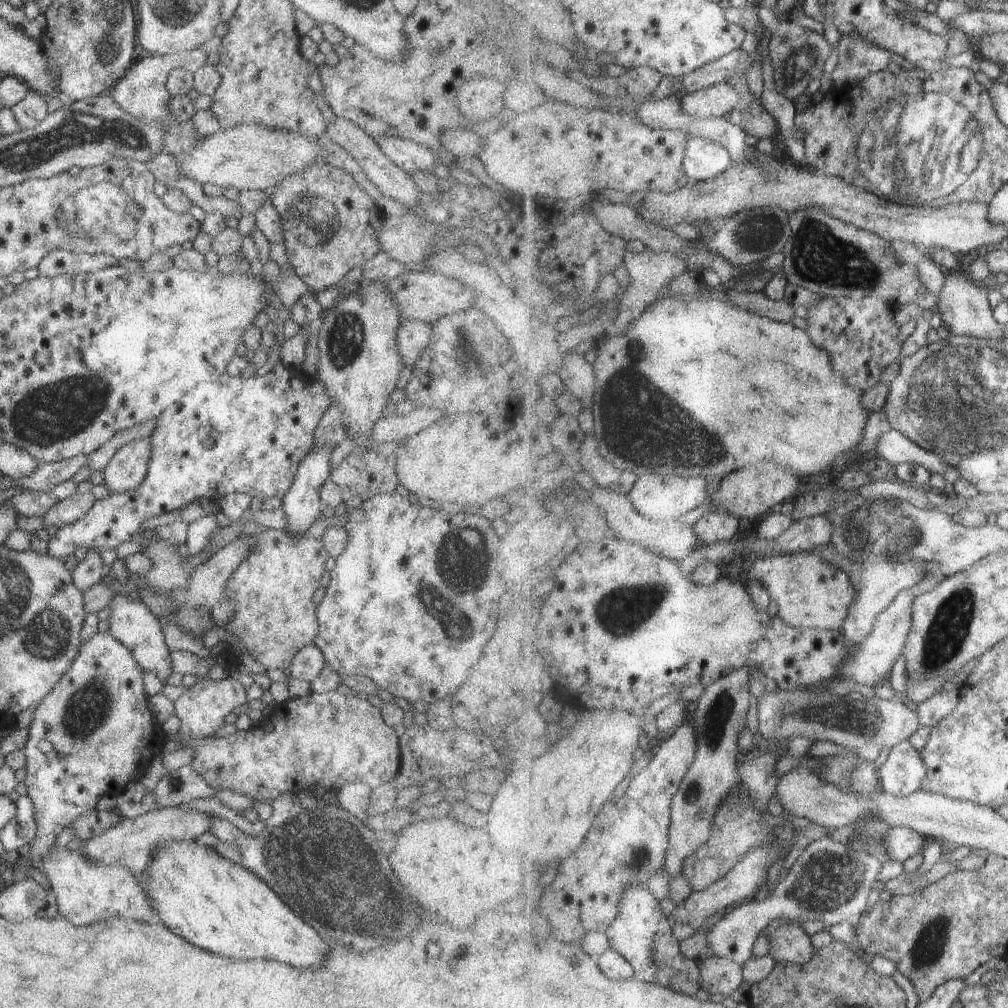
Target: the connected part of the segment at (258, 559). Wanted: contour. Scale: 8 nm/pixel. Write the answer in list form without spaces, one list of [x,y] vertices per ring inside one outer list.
[[[264,527],[263,532],[257,532],[253,537],[254,542],[250,546],[250,552],[224,584],[223,600],[234,602],[234,616],[222,628],[232,634],[235,641],[242,643],[252,658],[267,670],[288,670],[295,654],[304,646],[313,644],[318,634],[319,622],[312,596],[321,587],[320,578],[324,574],[324,563],[329,555],[322,540],[316,539],[309,533],[292,536],[284,529]]]

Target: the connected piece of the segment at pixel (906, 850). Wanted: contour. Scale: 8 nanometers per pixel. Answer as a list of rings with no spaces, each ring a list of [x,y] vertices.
[[[906,826],[892,827],[888,836],[884,836],[884,838],[886,838],[884,846],[888,846],[892,861],[900,860],[902,863],[916,854],[925,852],[929,840]]]

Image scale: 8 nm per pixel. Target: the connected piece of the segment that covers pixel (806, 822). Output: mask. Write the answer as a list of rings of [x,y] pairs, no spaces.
[[[799,813],[798,820],[794,820],[795,829],[798,830],[798,837],[794,843],[791,851],[783,857],[783,869],[791,869],[800,856],[806,852],[806,848],[810,844],[814,844],[817,840],[829,837],[832,829],[825,827],[824,825],[818,824],[810,819],[806,819]]]

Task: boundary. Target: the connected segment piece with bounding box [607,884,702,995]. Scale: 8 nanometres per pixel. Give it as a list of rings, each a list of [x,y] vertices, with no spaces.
[[[634,884],[622,898],[621,911],[614,925],[607,932],[612,947],[625,956],[635,968],[635,978],[645,983],[658,983],[680,989],[687,995],[695,995],[702,987],[701,963],[689,960],[682,952],[654,952],[656,944],[664,940],[664,934],[672,932],[660,900],[650,892],[646,884]]]

